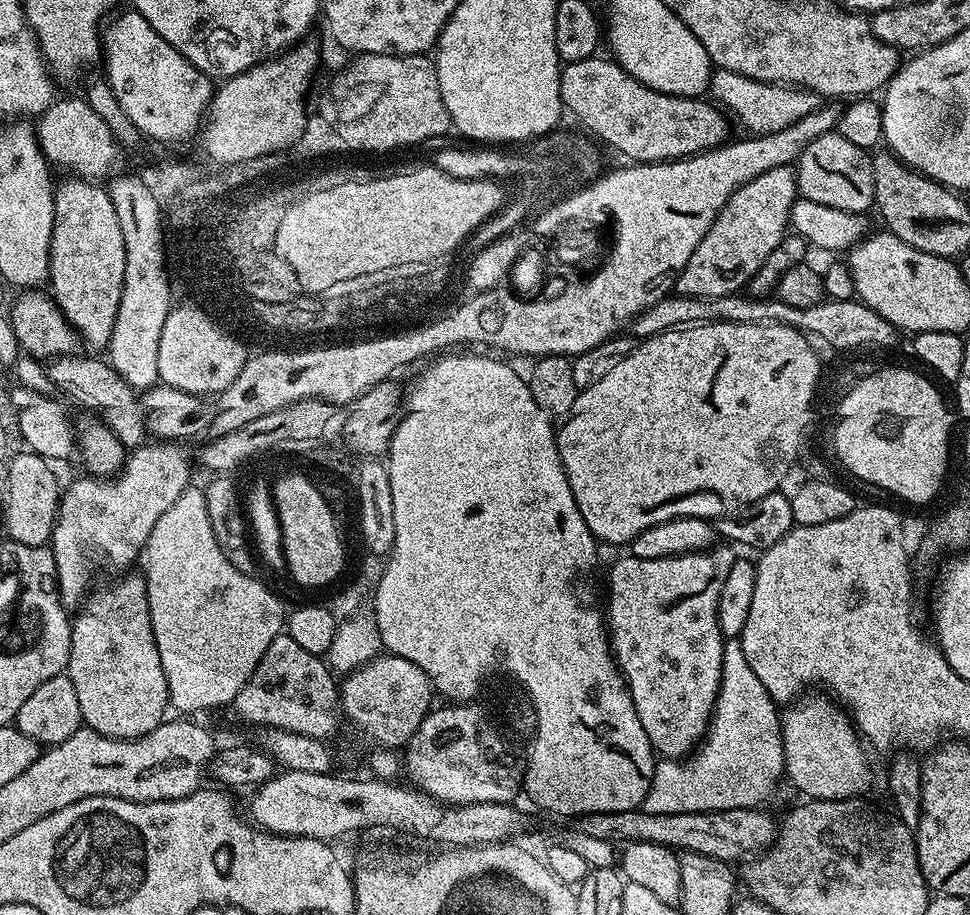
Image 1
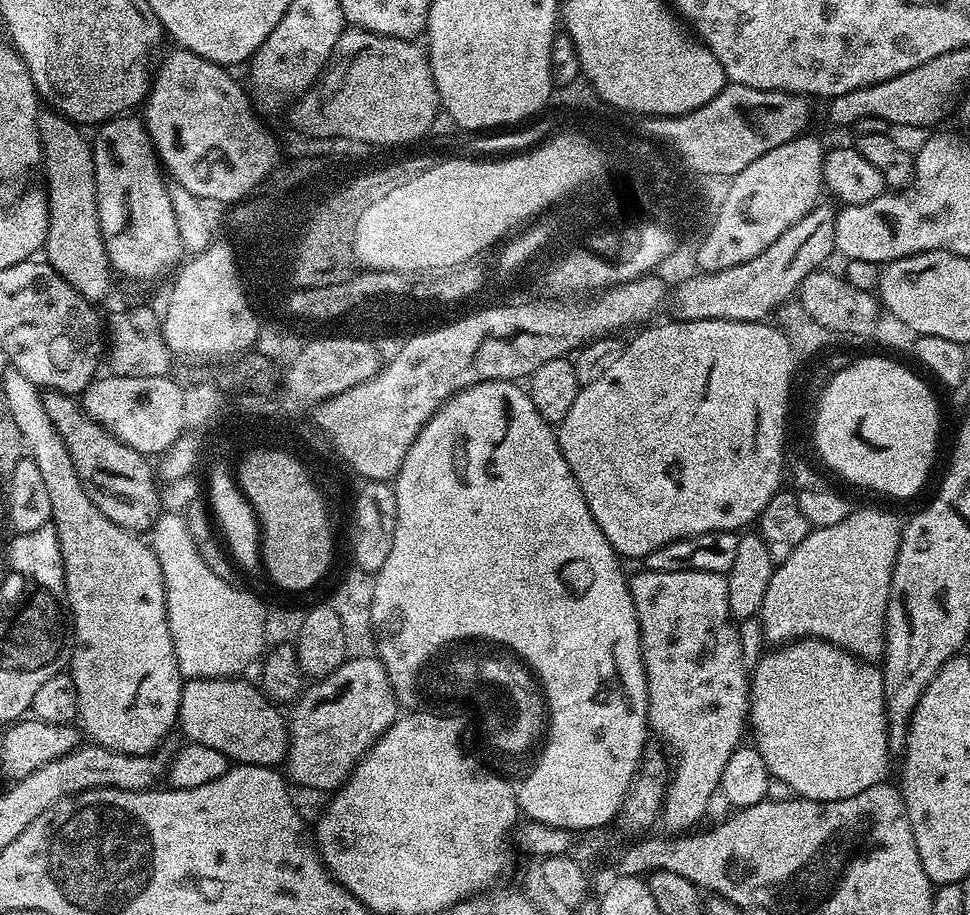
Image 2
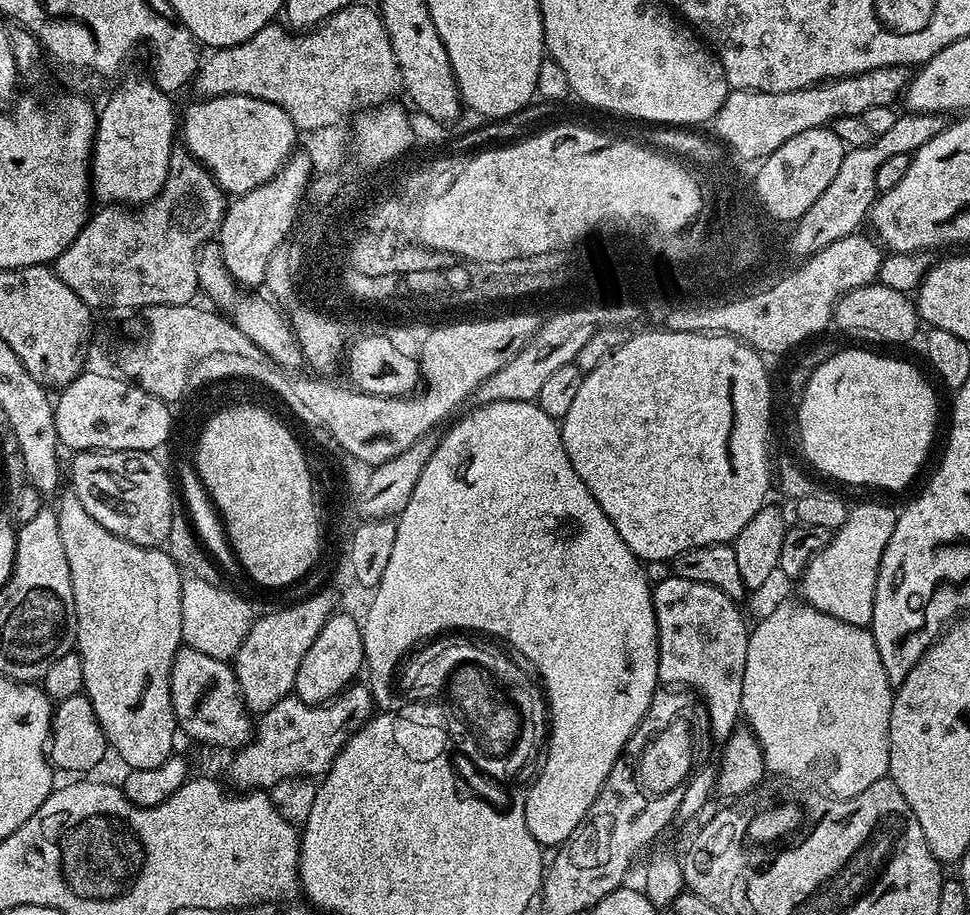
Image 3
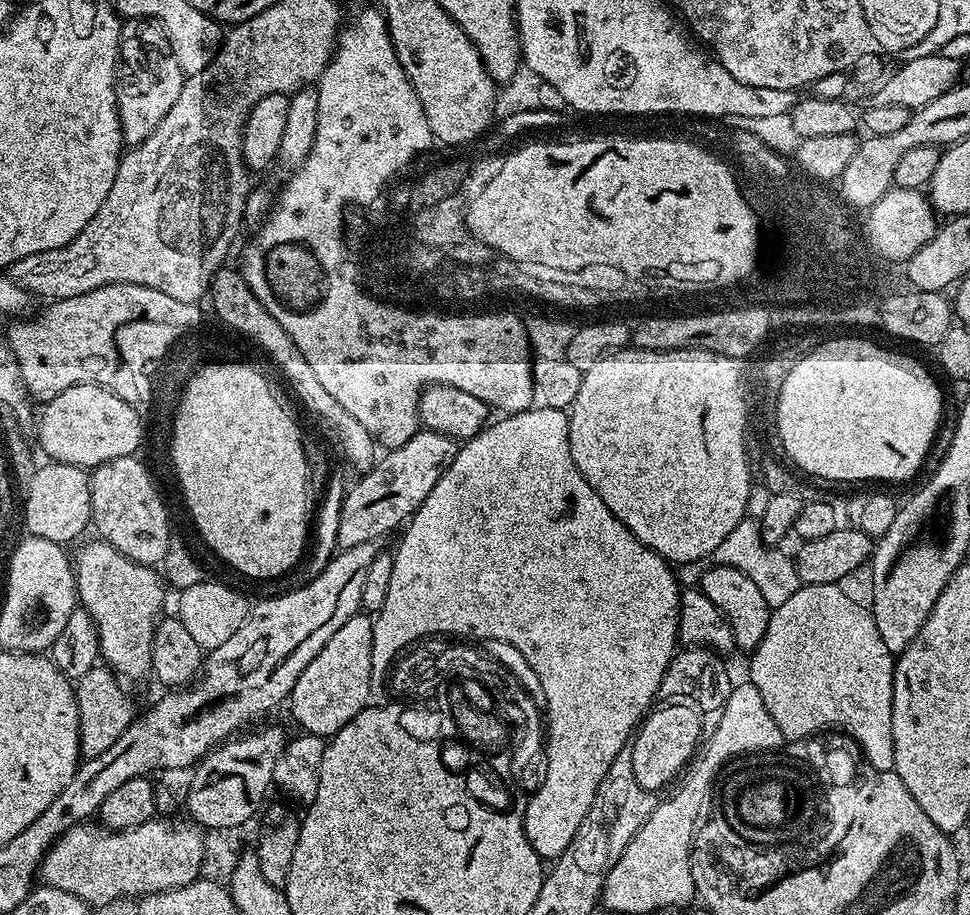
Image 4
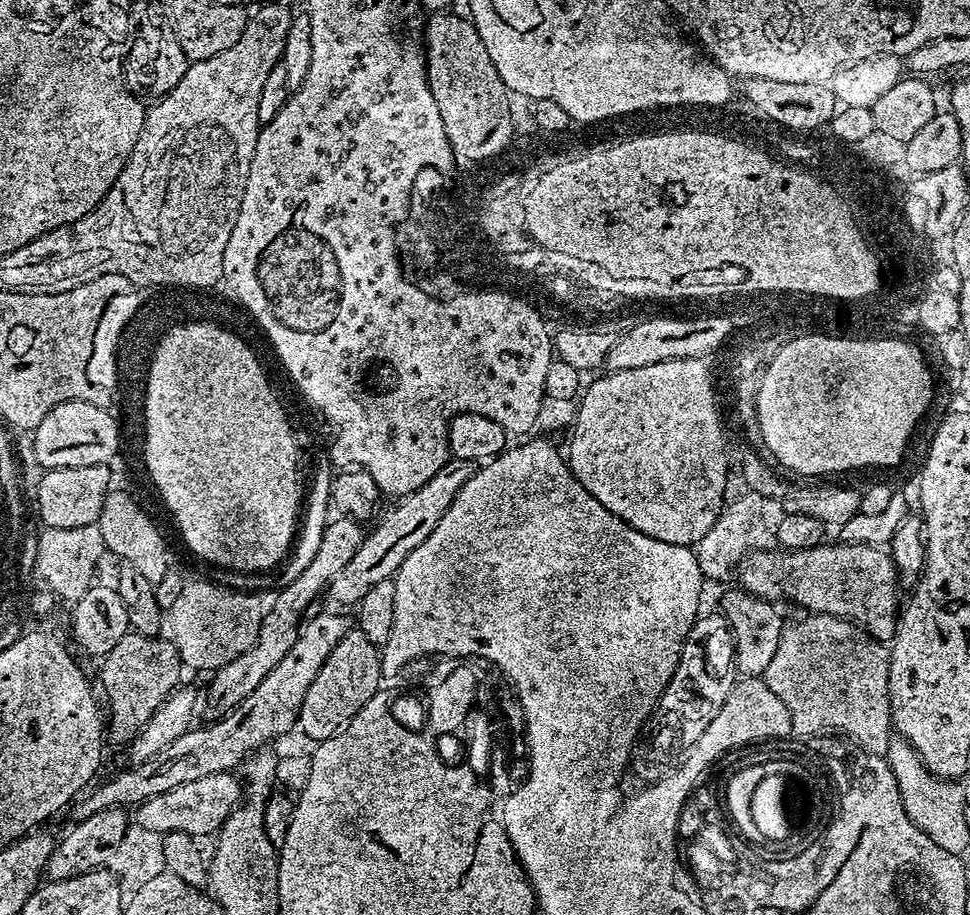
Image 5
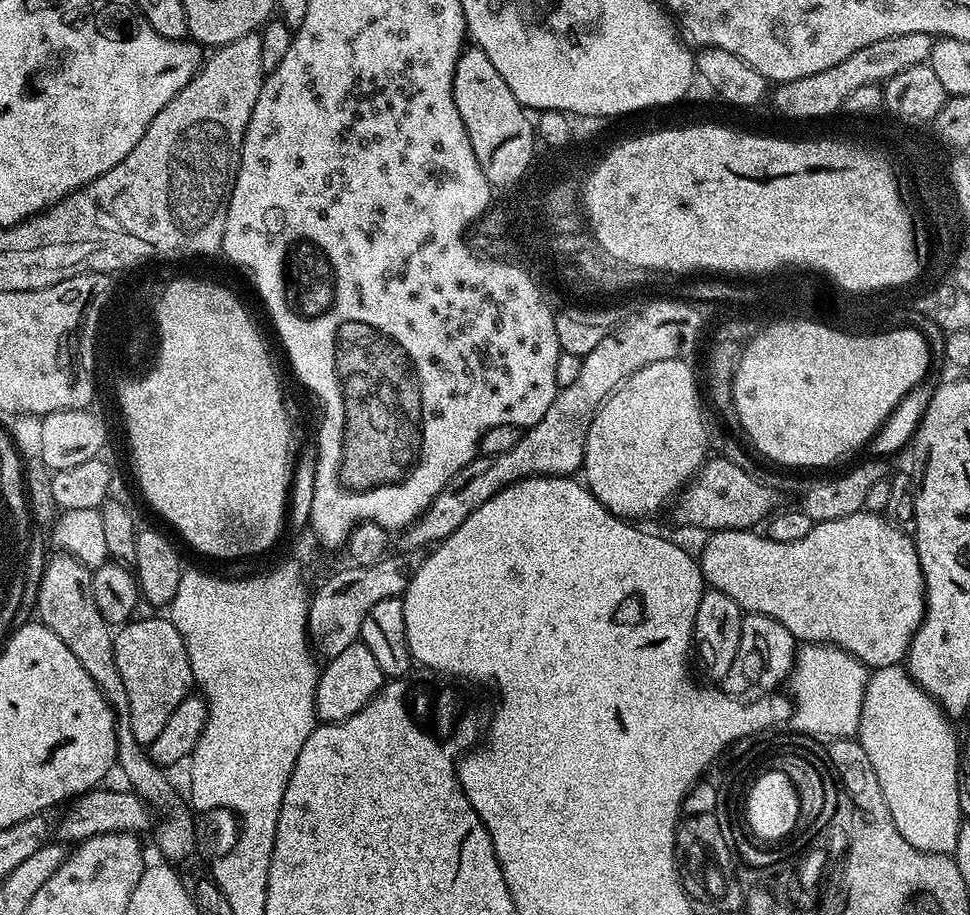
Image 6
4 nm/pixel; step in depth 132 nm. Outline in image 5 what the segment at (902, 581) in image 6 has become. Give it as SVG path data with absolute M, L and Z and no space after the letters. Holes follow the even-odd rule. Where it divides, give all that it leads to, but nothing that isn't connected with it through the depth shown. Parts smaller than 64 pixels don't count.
M825 542L806 550L751 552L738 565L739 587L760 600L793 600L809 613L821 612L850 620L873 638L891 641L896 634L902 600L896 597L898 573L891 555L874 545Z

